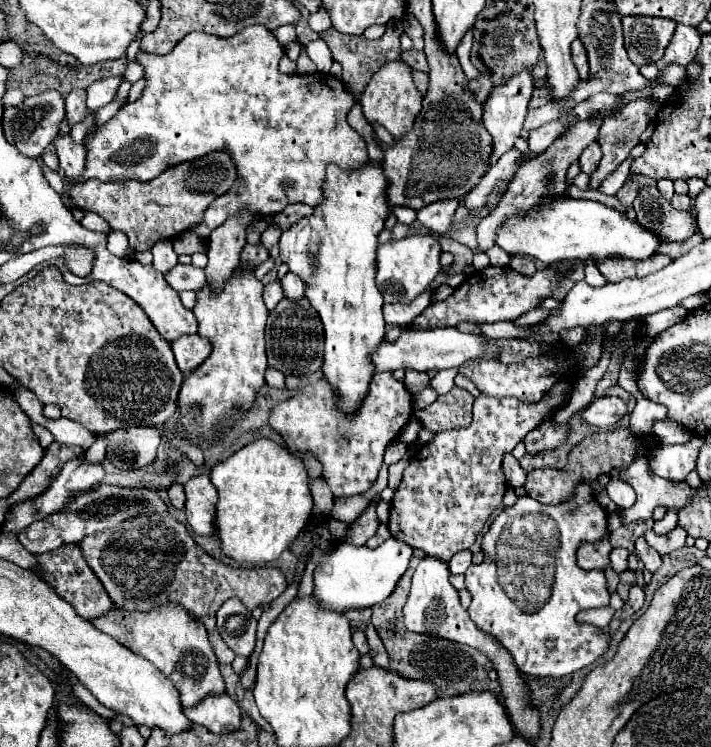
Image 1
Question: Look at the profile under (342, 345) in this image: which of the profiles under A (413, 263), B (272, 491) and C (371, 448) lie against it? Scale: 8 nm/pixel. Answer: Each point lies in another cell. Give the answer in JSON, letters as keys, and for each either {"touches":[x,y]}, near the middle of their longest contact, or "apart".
{"A":{"touches":[377,287]},"B":"apart","C":{"touches":[338,395]}}

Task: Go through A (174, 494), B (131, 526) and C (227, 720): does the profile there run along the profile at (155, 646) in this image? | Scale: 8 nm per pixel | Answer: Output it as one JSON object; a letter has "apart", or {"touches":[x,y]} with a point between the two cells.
{"A":"apart","B":{"touches":[187,611]},"C":{"touches":[203,699]}}

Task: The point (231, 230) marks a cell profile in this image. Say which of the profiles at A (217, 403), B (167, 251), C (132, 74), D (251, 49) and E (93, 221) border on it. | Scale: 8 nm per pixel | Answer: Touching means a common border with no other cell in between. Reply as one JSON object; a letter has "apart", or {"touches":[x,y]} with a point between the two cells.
{"A":{"touches":[223,282]},"B":"apart","C":"apart","D":{"touches":[232,215]},"E":"apart"}

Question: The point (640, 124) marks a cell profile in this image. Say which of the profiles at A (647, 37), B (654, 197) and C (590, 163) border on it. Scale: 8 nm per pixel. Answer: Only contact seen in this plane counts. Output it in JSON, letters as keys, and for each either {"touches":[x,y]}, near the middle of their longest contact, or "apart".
{"A":"apart","B":"apart","C":{"touches":[601,156]}}

